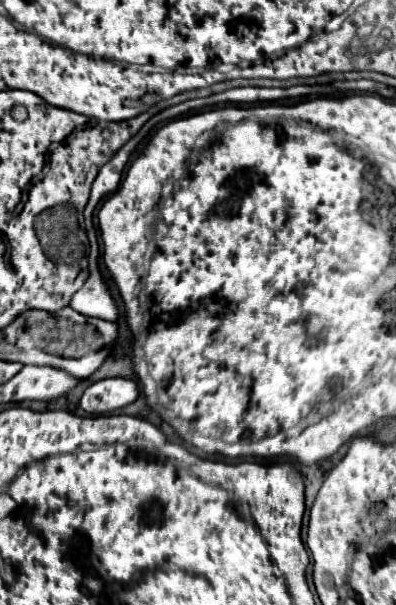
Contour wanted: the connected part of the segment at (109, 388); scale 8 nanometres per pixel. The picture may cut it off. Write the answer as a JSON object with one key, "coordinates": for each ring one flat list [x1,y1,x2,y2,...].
{"coordinates":[[105,378,89,384,79,398,79,408,89,414,109,414,121,406,131,404,139,396,139,388,127,378]]}

